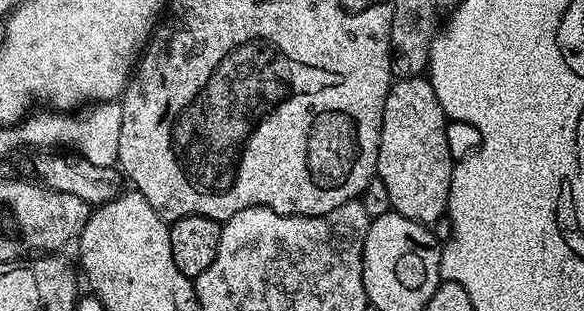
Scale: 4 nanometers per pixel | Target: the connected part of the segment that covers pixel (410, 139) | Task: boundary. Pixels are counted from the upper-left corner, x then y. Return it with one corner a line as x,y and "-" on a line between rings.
427,76
402,77
393,80
390,91
386,95
376,164
376,176
382,179
382,183
386,183
386,192
390,195
393,213
402,215
406,219
414,219
429,227
435,226
436,222
447,214
454,164
452,149
448,146
448,128
450,128
449,122

